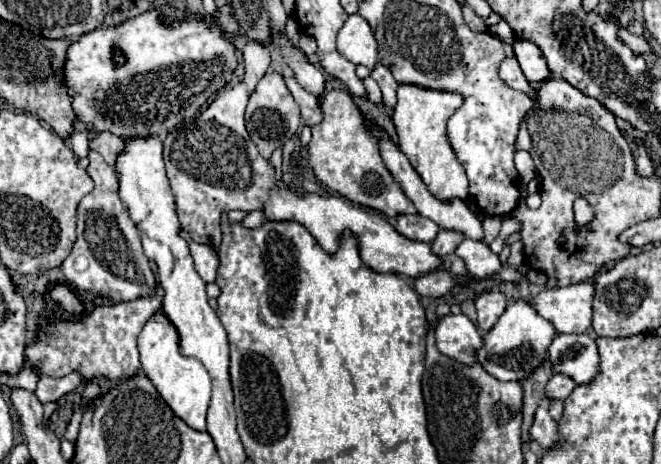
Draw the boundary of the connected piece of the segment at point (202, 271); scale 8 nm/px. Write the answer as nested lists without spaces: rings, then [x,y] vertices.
[[[179,230],[179,236],[183,236],[191,248],[191,256],[193,256],[193,264],[197,274],[205,280],[205,282],[215,282],[217,276],[217,266],[219,266],[219,258],[217,252],[205,244],[197,244],[191,240],[191,236],[187,236],[187,232]]]

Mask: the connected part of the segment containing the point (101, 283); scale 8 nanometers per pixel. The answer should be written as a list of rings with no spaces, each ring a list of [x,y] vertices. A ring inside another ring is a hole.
[[[95,150],[89,152],[89,160],[91,164],[87,172],[93,178],[95,188],[77,208],[77,242],[73,252],[61,264],[61,270],[73,288],[89,290],[117,302],[151,296],[157,282],[149,268],[149,260],[143,254],[139,232],[129,218],[127,206],[119,200],[119,180],[113,168]]]

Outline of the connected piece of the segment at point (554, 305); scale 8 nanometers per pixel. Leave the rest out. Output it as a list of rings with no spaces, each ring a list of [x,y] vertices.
[[[579,282],[567,288],[547,288],[531,304],[559,334],[583,334],[591,328],[593,294],[595,282]]]

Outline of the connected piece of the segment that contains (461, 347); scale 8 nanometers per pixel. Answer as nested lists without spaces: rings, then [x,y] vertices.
[[[465,314],[443,316],[437,324],[435,336],[437,336],[437,348],[445,356],[451,356],[461,364],[477,362],[477,350],[483,346],[483,336],[479,334],[479,328]]]

